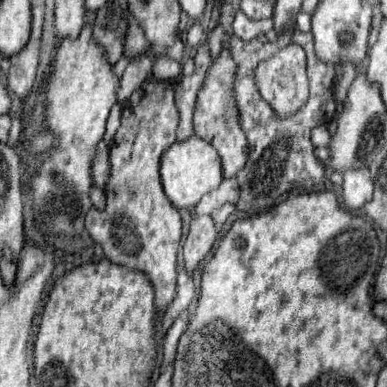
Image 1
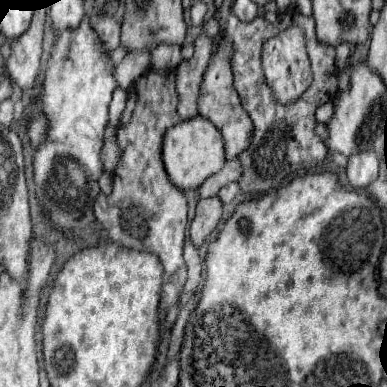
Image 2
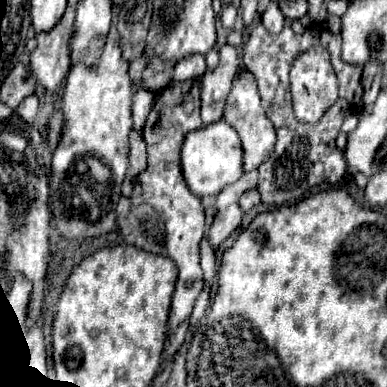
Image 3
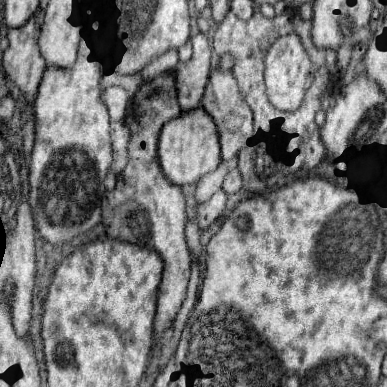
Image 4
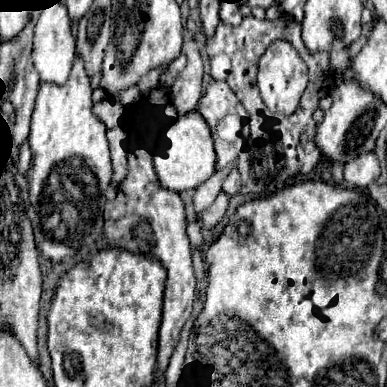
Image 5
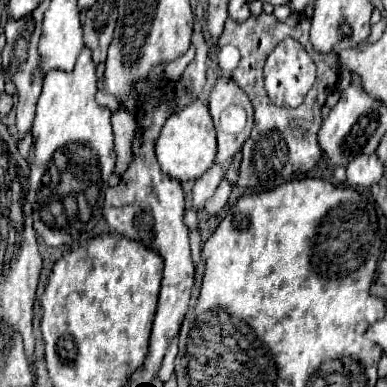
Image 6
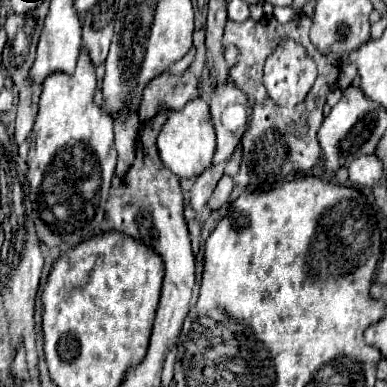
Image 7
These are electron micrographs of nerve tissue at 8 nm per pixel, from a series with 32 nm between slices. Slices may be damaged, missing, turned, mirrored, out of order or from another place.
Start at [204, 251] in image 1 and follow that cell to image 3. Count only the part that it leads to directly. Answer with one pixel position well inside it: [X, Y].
[226, 222]

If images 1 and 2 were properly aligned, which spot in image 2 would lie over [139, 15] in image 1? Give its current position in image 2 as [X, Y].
[139, 0]

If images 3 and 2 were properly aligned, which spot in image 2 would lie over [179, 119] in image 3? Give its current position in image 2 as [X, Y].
[156, 112]

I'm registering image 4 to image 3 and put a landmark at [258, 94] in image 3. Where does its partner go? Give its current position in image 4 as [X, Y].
[233, 83]

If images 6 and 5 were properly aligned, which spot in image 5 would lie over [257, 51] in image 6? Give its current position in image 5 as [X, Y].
[250, 56]

